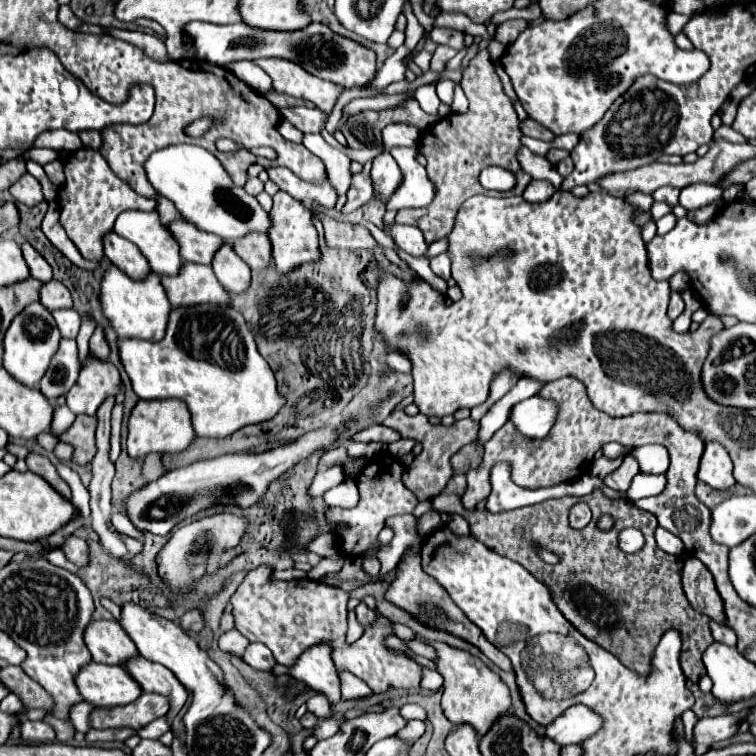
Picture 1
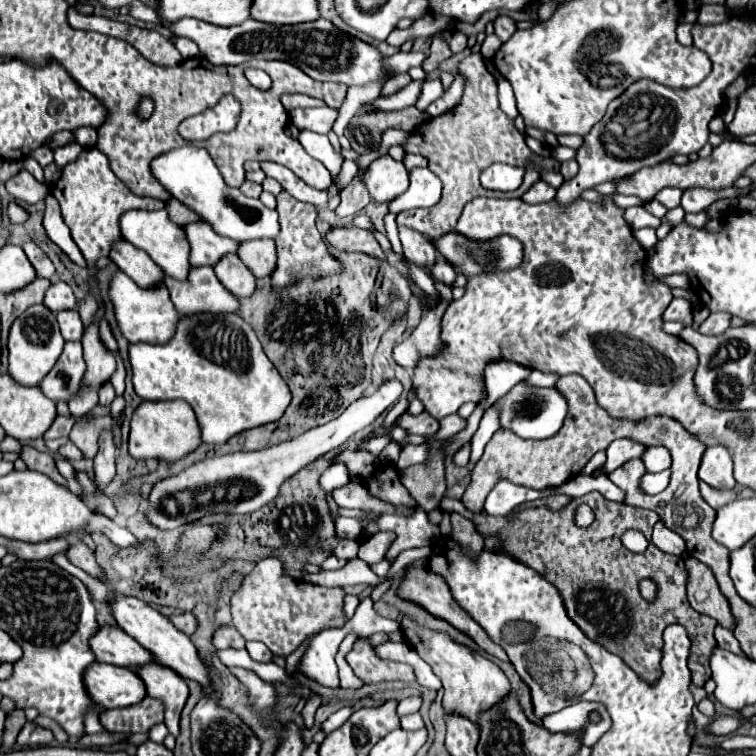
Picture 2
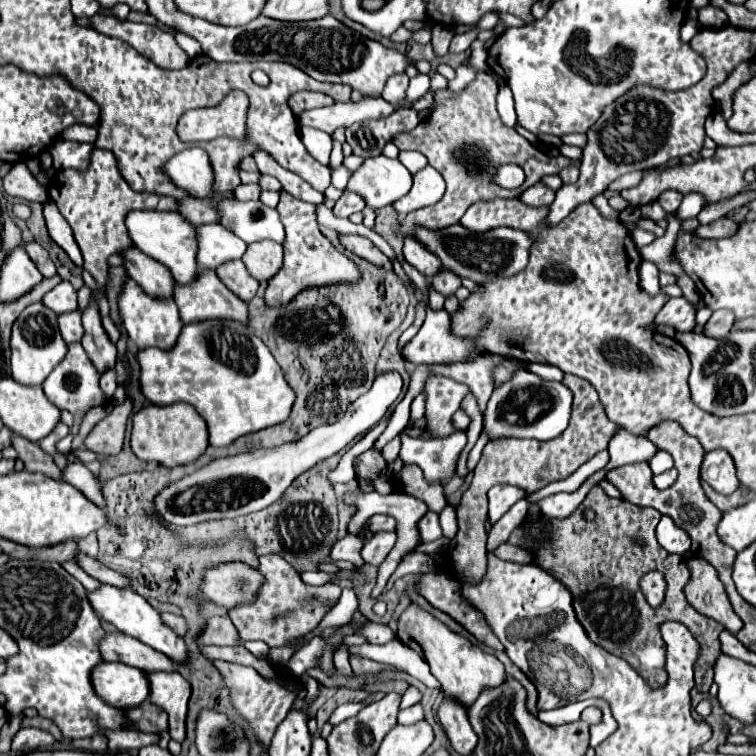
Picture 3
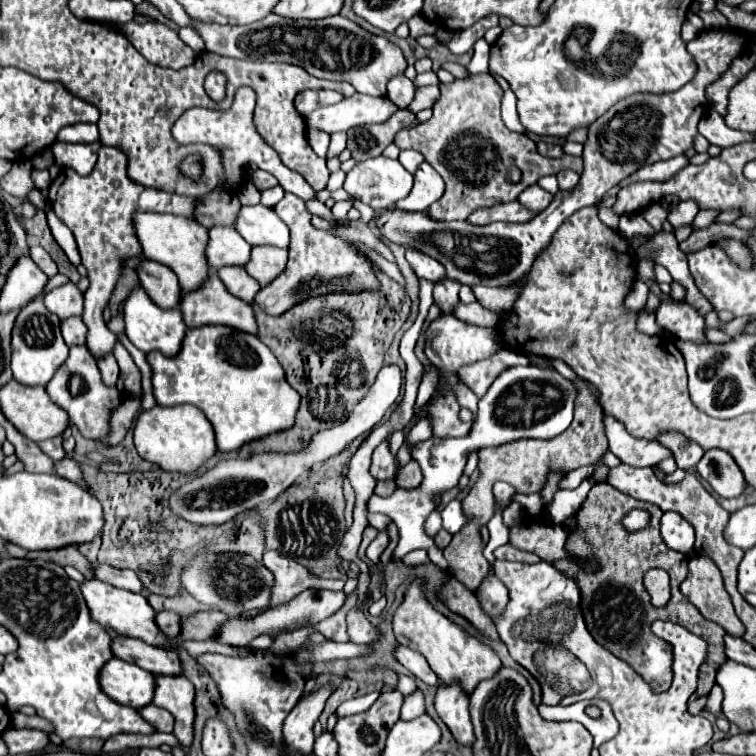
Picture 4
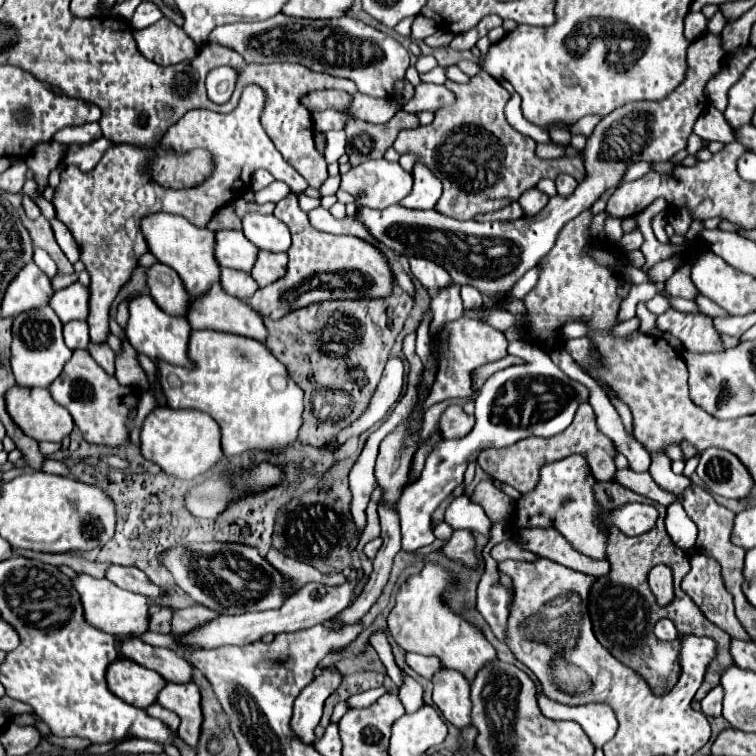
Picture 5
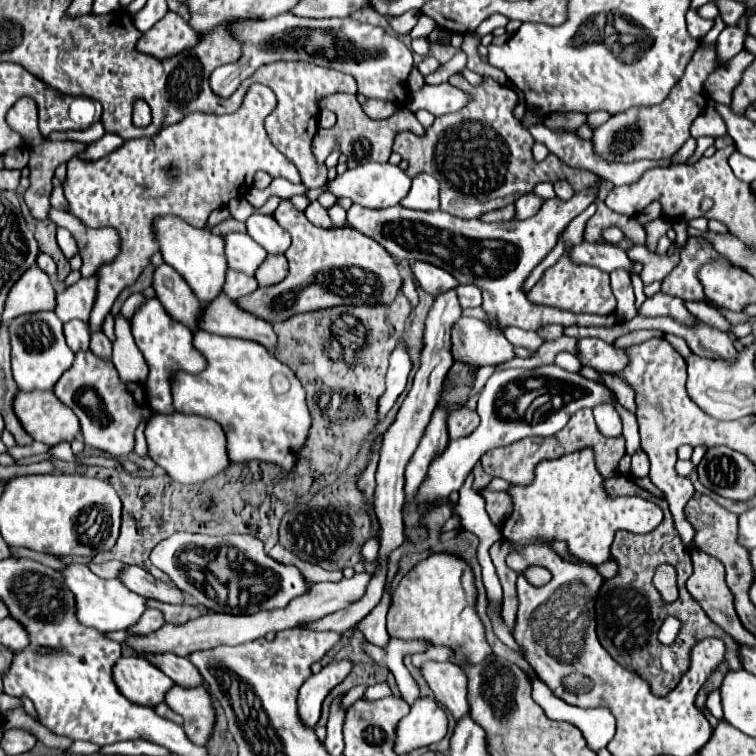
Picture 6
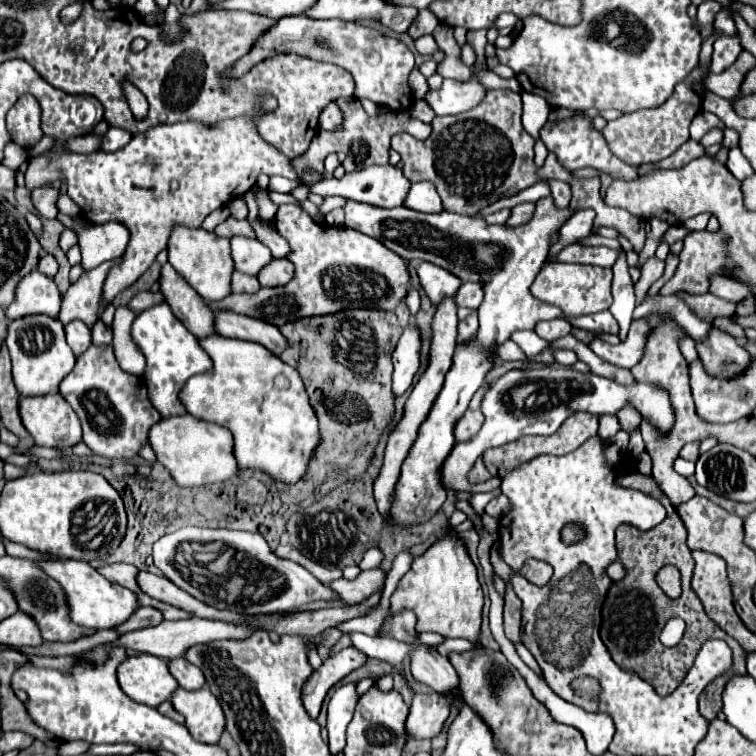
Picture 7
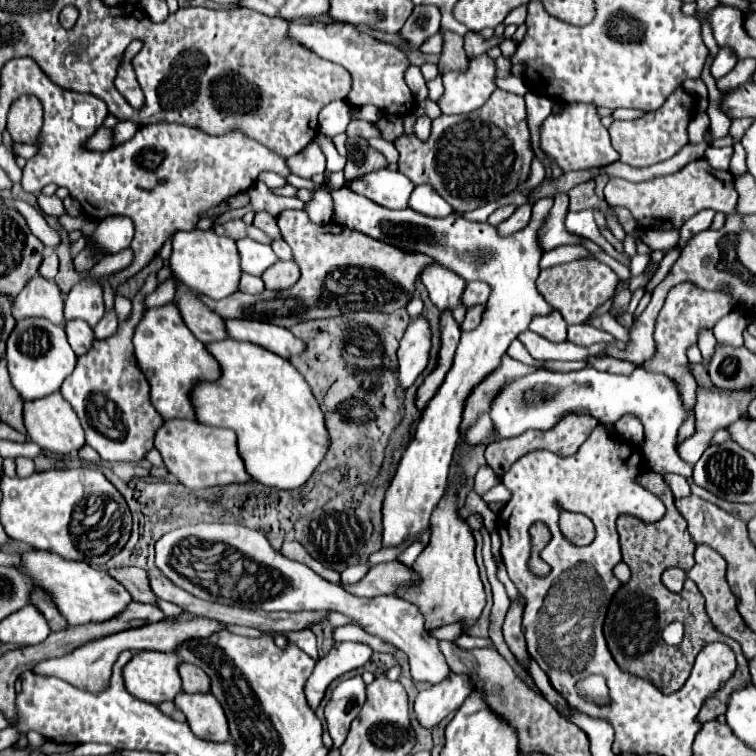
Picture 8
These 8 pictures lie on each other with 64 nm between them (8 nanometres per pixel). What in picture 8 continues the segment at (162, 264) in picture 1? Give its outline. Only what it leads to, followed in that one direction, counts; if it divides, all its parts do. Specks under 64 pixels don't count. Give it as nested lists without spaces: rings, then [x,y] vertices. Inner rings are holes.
[[[214,230],[176,232],[172,238],[170,266],[174,276],[184,282],[192,292],[204,294],[212,300],[220,300],[234,294],[238,290],[238,278],[242,274],[236,244],[226,236],[218,236]]]

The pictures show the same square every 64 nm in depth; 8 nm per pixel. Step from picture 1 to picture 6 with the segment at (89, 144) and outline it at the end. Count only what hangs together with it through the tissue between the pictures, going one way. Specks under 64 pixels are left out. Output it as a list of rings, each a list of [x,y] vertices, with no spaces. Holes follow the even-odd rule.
[[[100,122],[84,128],[84,130],[66,130],[66,132],[52,132],[48,138],[50,140],[76,140],[76,142],[84,142],[84,144],[92,144],[96,142],[100,136],[104,134],[104,126]]]

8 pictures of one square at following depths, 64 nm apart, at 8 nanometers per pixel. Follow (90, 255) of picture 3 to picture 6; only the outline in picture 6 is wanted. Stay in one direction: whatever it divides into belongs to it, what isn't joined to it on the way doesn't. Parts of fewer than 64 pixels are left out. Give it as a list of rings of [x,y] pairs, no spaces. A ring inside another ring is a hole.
[[[252,84],[240,110],[234,114],[214,116],[192,112],[154,138],[124,142],[98,162],[68,162],[64,182],[68,214],[76,216],[88,228],[110,226],[120,236],[120,254],[96,270],[98,288],[88,320],[92,332],[102,330],[104,318],[118,294],[136,282],[144,266],[148,266],[150,256],[158,252],[152,232],[154,218],[174,214],[194,228],[206,228],[210,212],[224,208],[232,198],[244,196],[258,170],[268,172],[272,178],[286,178],[294,184],[302,182],[296,166],[274,148],[264,130],[264,118],[272,108],[276,108],[272,90],[264,84]],[[168,166],[172,166],[172,172],[166,172]]]

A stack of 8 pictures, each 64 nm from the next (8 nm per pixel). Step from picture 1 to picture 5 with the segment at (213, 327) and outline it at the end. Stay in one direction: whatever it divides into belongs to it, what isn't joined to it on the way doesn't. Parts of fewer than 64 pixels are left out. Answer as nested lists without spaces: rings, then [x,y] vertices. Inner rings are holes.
[[[192,330],[188,340],[188,358],[192,362],[192,368],[174,366],[158,360],[160,390],[170,408],[196,408],[210,414],[218,422],[224,456],[236,456],[254,448],[272,450],[276,454],[286,444],[296,440],[296,434],[302,424],[304,392],[300,392],[300,388],[288,376],[284,364],[280,364],[262,342],[244,336],[234,336],[230,332]]]

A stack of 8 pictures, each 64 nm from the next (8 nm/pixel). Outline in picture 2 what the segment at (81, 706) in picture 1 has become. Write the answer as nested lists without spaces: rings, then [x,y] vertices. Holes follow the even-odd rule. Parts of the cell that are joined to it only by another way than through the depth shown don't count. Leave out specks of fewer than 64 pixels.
[[[88,708],[84,714],[84,732],[88,734],[88,732],[102,732],[102,730],[104,728],[100,728],[98,724],[98,714],[92,708]]]

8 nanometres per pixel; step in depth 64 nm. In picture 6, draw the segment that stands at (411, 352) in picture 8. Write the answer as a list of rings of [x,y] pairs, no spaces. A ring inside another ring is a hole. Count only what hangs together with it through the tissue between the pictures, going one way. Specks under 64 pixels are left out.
[[[398,344],[398,348],[390,356],[390,366],[386,372],[386,390],[378,398],[378,416],[386,416],[388,410],[394,406],[396,398],[404,392],[410,368],[412,368],[410,354],[402,344]]]

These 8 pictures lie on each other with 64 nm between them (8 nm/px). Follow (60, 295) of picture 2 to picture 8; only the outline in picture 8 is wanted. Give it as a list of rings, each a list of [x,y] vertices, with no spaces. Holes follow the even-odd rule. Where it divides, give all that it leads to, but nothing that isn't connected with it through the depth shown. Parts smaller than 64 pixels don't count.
[[[126,248],[114,256],[102,258],[82,280],[72,288],[66,296],[66,312],[64,320],[84,320],[92,328],[104,316],[104,302],[102,302],[102,280],[112,274],[114,270],[126,268],[132,262],[132,250]]]

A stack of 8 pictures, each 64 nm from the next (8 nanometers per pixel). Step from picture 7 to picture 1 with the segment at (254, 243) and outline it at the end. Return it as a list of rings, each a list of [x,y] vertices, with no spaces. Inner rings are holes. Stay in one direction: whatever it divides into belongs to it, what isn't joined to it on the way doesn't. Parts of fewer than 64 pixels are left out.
[[[174,220],[168,226],[168,232],[172,232],[174,240],[180,246],[180,256],[186,262],[196,264],[210,264],[212,252],[224,244],[220,236],[212,236],[208,232],[200,232],[198,228],[192,228],[192,224],[184,224],[184,220]]]

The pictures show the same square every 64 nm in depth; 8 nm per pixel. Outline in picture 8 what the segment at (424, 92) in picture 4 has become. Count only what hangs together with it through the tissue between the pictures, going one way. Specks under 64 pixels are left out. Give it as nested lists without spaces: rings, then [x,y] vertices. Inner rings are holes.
[[[488,54],[470,60],[464,74],[444,74],[444,94],[436,102],[442,114],[464,114],[480,108],[488,96],[496,90],[494,86],[494,60]]]

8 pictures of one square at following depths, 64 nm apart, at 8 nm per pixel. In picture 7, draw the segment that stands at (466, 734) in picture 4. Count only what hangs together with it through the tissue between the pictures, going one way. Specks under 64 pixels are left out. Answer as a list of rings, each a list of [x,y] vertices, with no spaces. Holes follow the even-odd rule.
[[[418,646],[416,652],[412,652],[412,676],[426,686],[430,686],[434,692],[440,694],[456,694],[460,698],[460,678],[454,666],[448,658],[442,658],[436,654],[434,648]]]

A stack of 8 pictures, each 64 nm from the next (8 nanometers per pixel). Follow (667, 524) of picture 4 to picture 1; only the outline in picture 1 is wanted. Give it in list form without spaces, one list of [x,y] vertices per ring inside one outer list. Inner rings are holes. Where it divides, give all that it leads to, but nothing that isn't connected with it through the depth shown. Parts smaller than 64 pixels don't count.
[[[656,528],[656,542],[658,546],[668,552],[668,554],[674,554],[674,556],[680,556],[684,552],[684,544],[678,536],[674,534],[668,534],[664,528]]]

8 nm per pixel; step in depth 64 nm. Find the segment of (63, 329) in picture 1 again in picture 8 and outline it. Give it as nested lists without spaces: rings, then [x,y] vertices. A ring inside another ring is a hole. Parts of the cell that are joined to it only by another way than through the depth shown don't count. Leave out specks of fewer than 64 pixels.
[[[70,320],[64,326],[68,342],[72,346],[72,350],[76,352],[76,356],[82,356],[84,352],[88,352],[88,348],[94,342],[94,332],[88,324],[84,324],[82,320]]]

